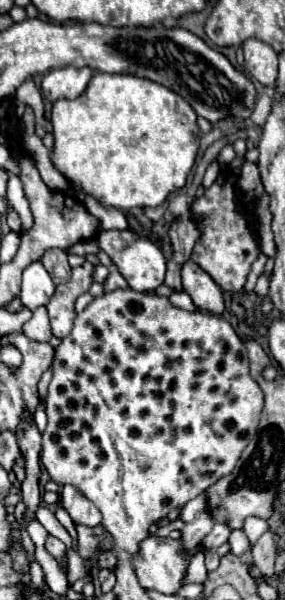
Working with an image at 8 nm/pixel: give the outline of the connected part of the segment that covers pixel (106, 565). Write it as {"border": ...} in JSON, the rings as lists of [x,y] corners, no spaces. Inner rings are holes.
{"border":[[[101,551],[98,555],[97,564],[100,569],[113,570],[117,564],[117,558],[111,551]]]}

